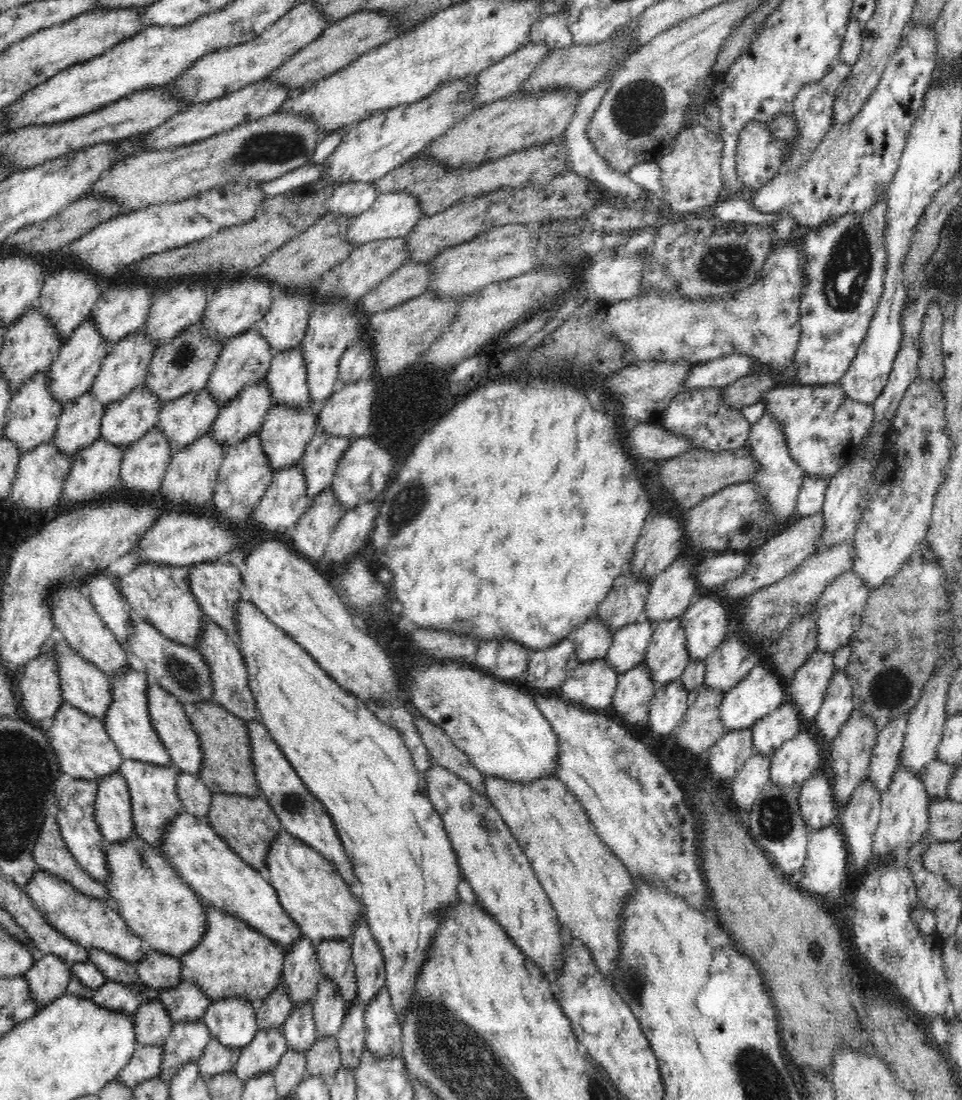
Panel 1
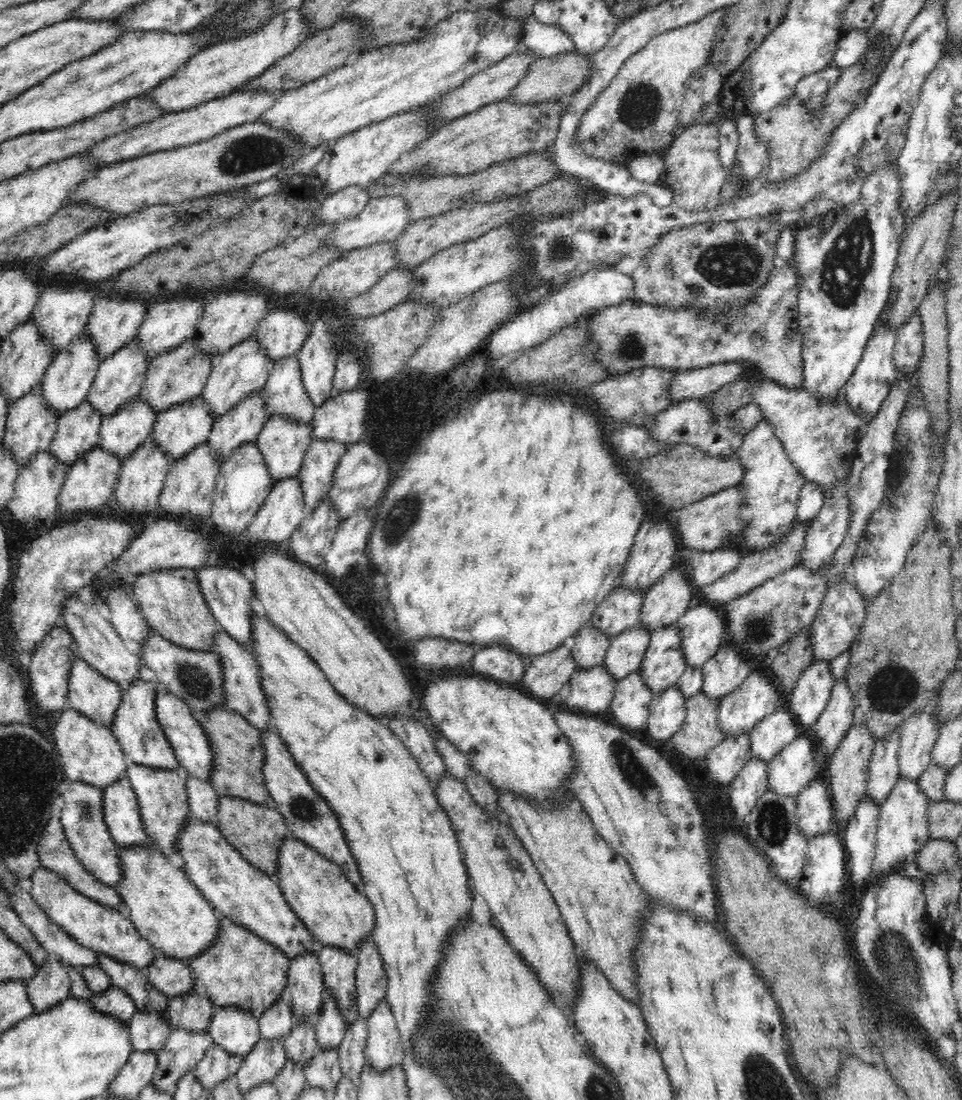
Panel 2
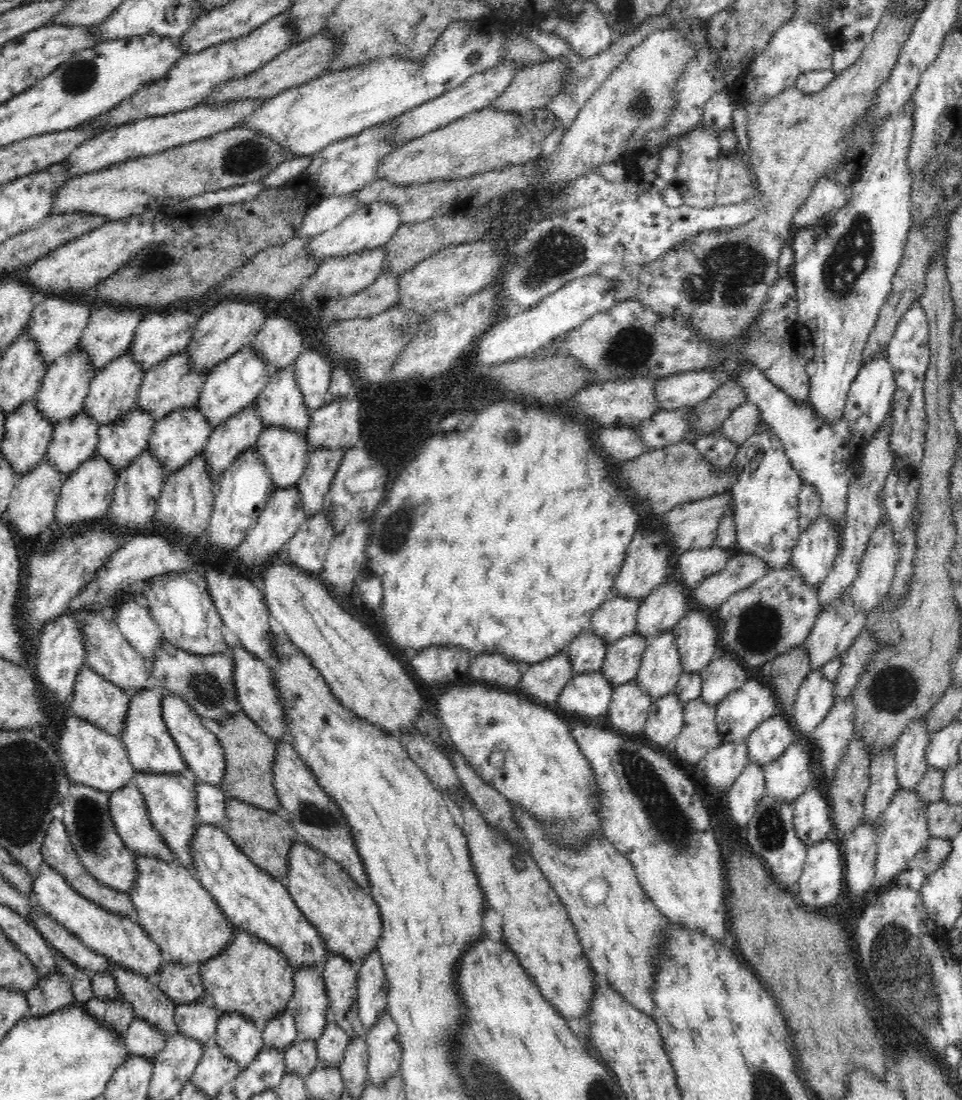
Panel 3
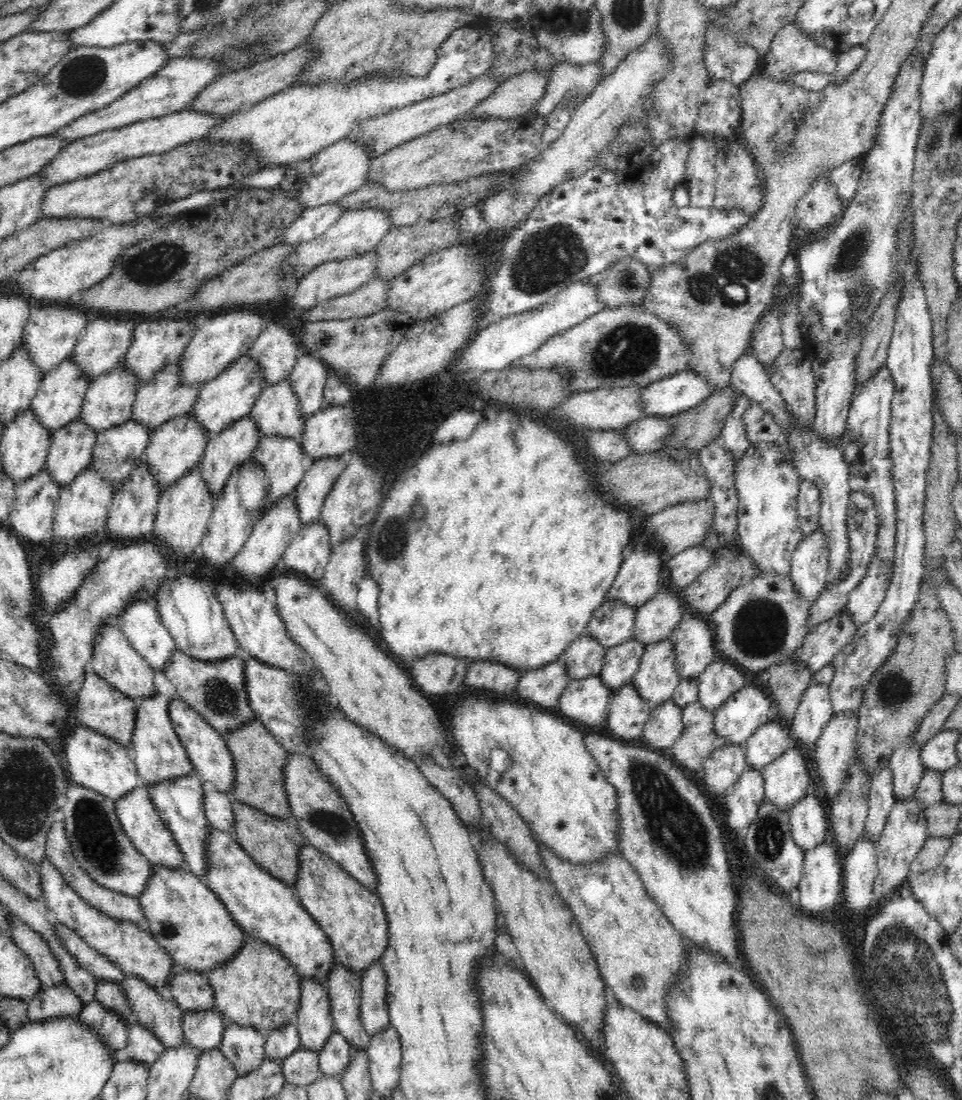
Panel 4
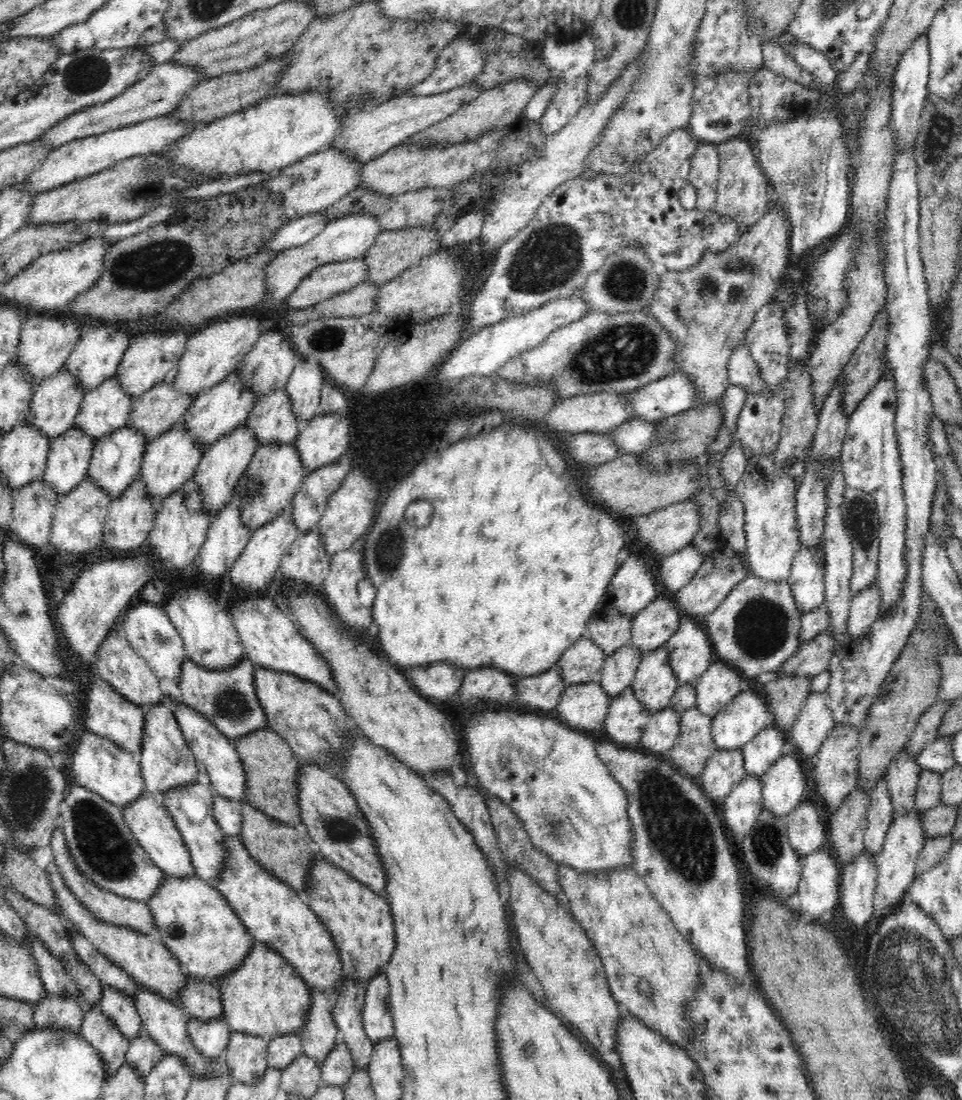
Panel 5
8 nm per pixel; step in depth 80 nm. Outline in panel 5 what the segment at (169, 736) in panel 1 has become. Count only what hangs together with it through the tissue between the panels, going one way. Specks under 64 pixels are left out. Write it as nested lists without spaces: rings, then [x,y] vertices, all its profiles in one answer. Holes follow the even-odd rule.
[[[178,702],[178,708],[173,713],[179,724],[184,741],[188,743],[188,747],[192,750],[195,759],[204,764],[207,775],[211,779],[210,784],[215,792],[230,799],[237,804],[240,801],[245,802],[245,782],[246,775],[242,761],[237,756],[236,748],[228,740],[228,738],[220,733],[220,729],[214,726],[208,719],[203,718],[198,712],[190,709],[186,704]]]

